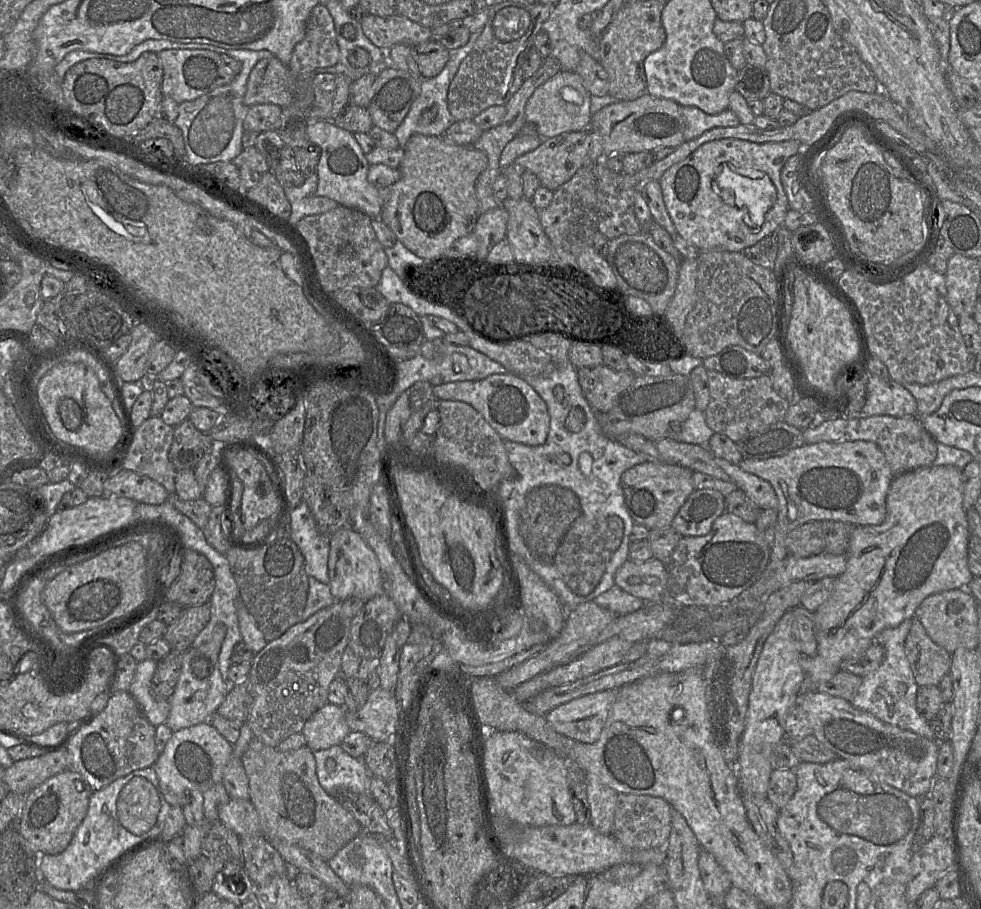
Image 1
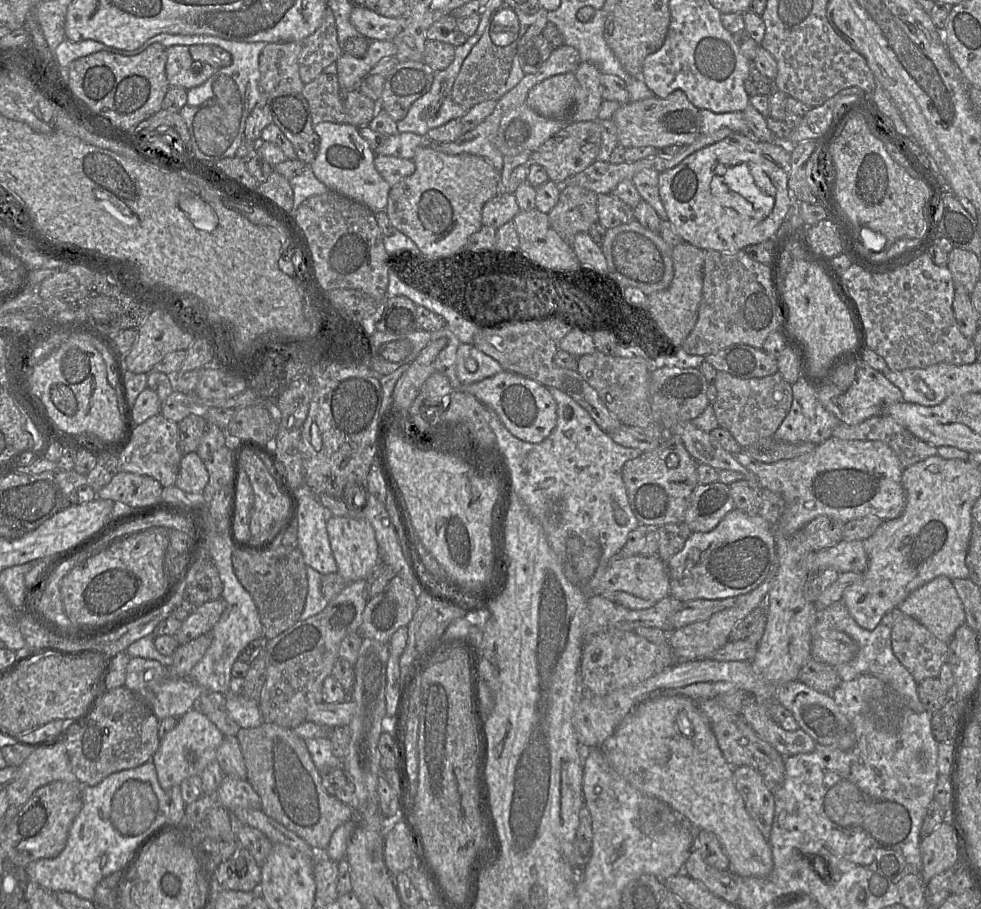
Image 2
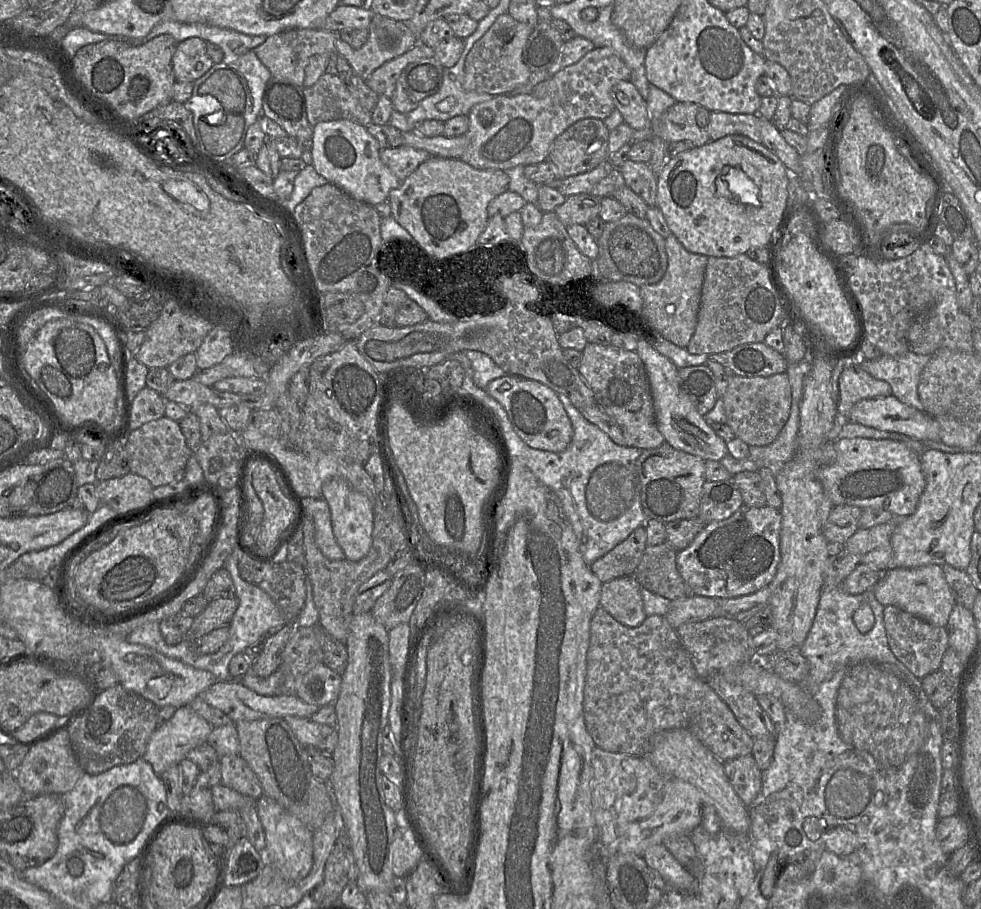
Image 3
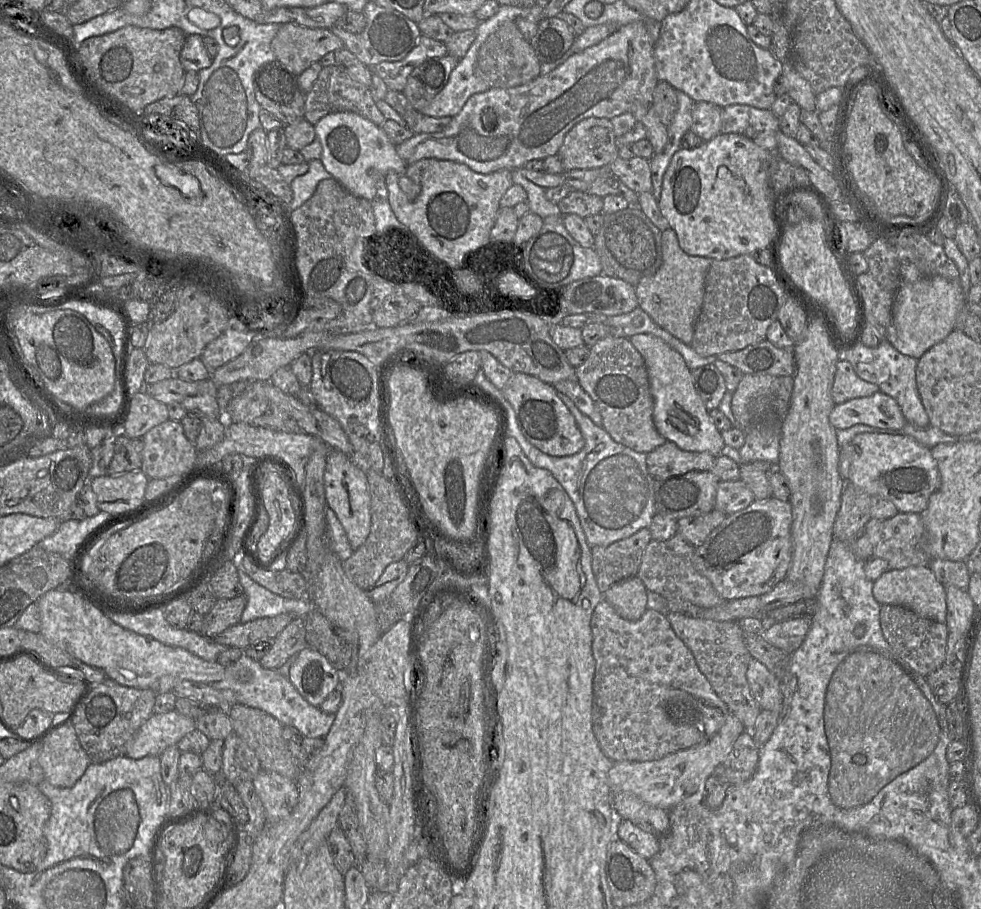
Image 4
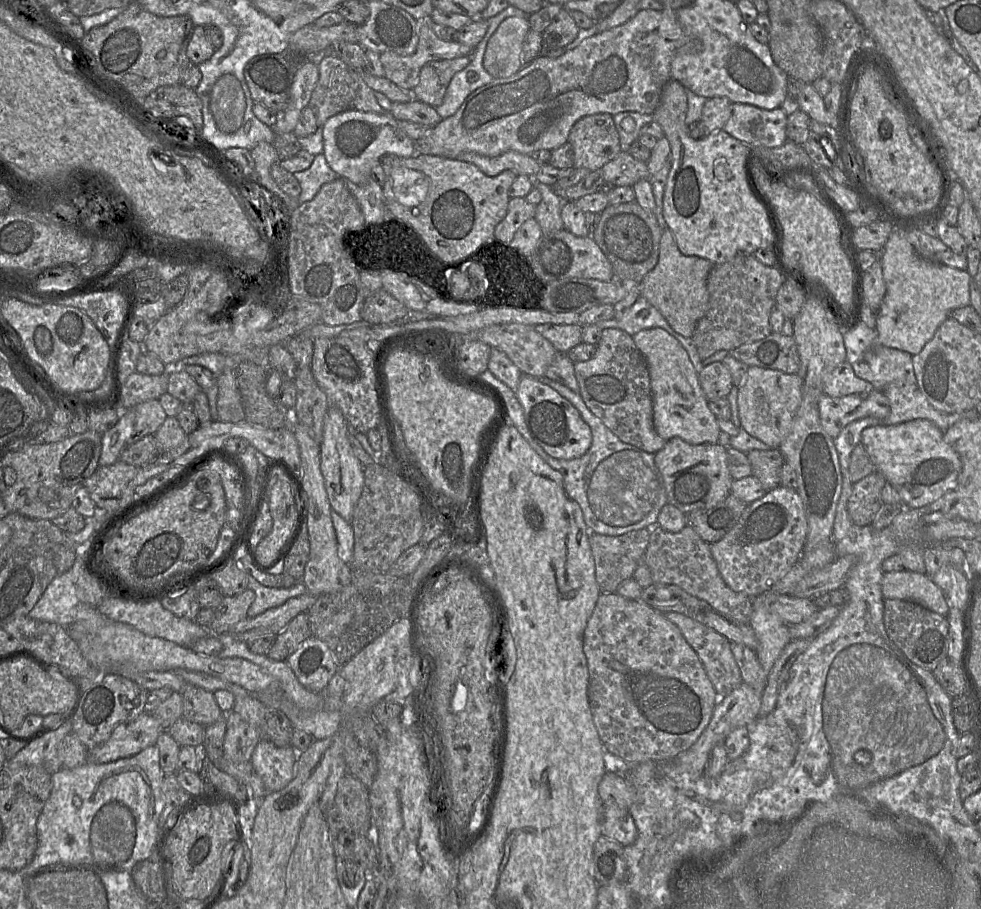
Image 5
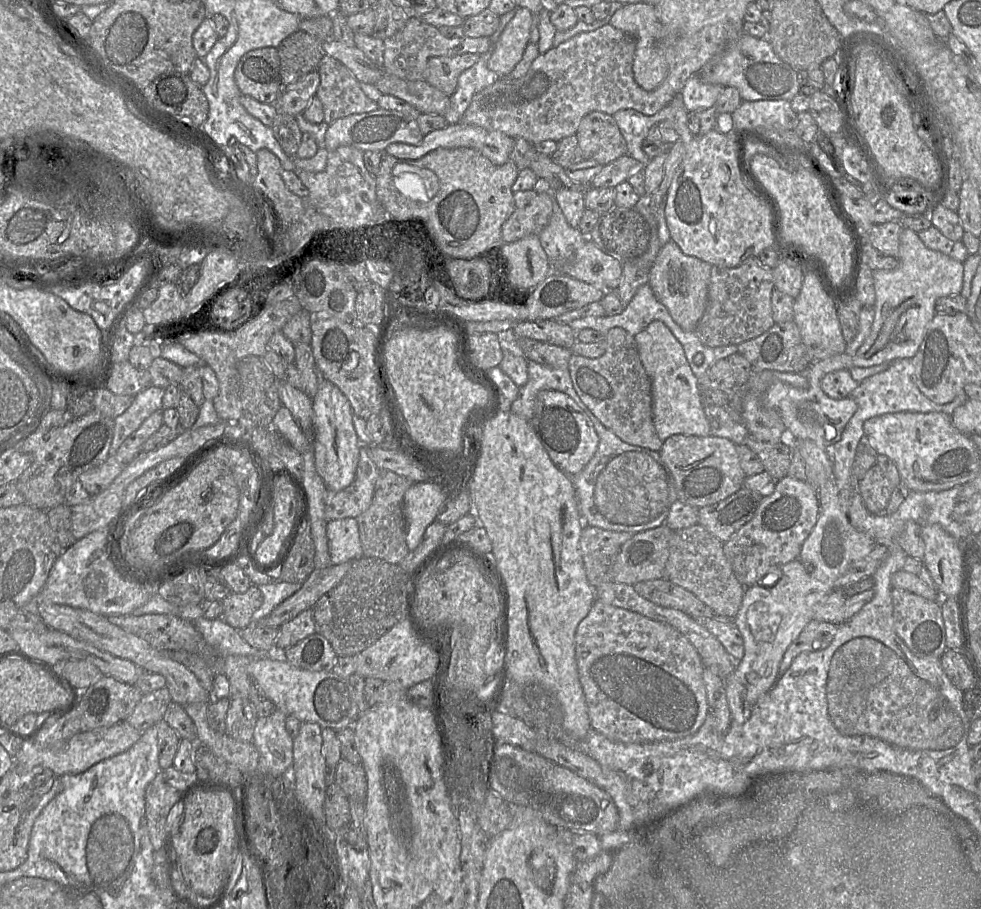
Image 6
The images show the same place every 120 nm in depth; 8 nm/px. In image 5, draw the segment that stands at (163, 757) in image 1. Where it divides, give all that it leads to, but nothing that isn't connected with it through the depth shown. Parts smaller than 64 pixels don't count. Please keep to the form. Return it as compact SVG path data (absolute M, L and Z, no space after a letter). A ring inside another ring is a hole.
M143 712L134 720L118 725L104 744L88 750L87 762L105 764L134 756L156 745L163 731L167 730L158 718Z

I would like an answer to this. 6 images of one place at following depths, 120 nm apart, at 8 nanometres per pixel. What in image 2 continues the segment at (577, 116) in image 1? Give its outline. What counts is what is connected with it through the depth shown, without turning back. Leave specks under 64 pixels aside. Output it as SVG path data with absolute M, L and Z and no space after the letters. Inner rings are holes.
M574 72L554 75L529 90L526 104L544 117L568 119L577 86Z

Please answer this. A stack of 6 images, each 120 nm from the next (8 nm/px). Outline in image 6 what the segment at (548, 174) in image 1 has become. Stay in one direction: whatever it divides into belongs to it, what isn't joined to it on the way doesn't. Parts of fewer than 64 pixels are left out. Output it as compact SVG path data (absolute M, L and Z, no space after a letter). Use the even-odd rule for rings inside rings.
M601 111L586 114L576 136L584 159L606 165L627 153L626 140L613 115Z

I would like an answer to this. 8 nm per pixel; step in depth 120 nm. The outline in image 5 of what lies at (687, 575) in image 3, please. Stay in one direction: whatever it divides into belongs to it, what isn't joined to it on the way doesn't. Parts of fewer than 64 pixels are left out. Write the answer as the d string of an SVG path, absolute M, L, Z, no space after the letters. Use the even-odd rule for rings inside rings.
M779 485L778 487L772 489L771 491L768 491L764 495L764 497L749 504L744 513L742 514L741 518L739 519L739 521L734 525L734 527L722 539L715 543L710 544L710 550L717 564L718 570L726 585L735 592L743 593L751 597L756 597L770 590L797 563L804 549L807 533L808 522L806 518L806 513L803 506L803 502L797 490Z

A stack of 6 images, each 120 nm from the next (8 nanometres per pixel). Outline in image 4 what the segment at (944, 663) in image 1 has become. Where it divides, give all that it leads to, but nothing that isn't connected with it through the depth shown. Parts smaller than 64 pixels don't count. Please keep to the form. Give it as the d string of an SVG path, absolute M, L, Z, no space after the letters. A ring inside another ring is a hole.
M883 604L880 609L880 624L892 652L907 669L926 677L944 664L948 638L945 623L920 617L903 606Z

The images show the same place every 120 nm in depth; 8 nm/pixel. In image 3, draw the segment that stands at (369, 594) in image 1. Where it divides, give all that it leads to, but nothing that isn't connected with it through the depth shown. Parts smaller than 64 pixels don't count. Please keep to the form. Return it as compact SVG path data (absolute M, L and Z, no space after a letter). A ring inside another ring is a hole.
M332 478L322 485L322 498L328 503L334 537L350 561L364 558L372 545L373 506L369 499L355 490L343 478Z

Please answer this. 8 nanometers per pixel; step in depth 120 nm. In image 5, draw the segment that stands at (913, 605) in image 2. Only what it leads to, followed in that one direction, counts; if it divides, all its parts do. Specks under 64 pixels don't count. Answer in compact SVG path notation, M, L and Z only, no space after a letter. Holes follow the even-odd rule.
M908 570L885 572L881 588L884 599L912 601L941 616L949 612L942 590L926 574Z

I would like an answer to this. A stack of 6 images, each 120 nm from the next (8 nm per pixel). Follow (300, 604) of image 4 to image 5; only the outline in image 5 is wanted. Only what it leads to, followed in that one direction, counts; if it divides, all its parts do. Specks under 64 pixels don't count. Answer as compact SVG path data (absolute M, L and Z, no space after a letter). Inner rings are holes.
M247 574L248 589L255 593L255 600L247 611L248 618L255 617L264 611L282 605L288 599L308 592L303 581L298 581L289 588L272 588L260 584L250 574Z

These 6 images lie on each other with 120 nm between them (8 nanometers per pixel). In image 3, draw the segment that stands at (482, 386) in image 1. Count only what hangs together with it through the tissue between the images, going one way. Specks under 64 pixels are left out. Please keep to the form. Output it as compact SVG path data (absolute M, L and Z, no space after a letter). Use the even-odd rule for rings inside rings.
M505 375L492 380L483 390L502 405L515 432L529 447L559 453L569 446L573 437L571 421L557 393L549 387L524 377Z

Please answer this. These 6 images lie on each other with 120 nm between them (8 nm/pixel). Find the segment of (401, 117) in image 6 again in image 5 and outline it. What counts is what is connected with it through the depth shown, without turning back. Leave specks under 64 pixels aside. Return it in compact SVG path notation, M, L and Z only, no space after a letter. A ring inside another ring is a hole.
M347 110L330 117L323 125L323 145L326 161L340 178L355 184L369 180L372 167L386 154L408 158L415 154L412 140L399 126L390 112L377 114Z

